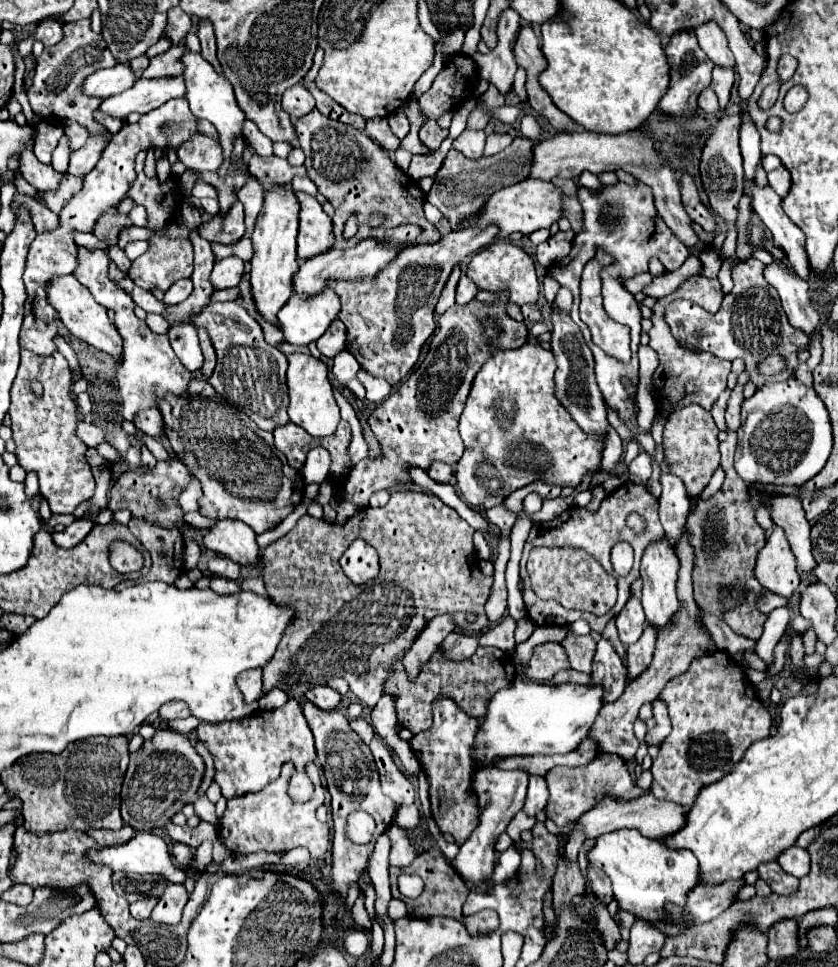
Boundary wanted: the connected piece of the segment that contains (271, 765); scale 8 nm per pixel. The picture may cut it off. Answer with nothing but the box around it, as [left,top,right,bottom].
[197,699,317,799]

